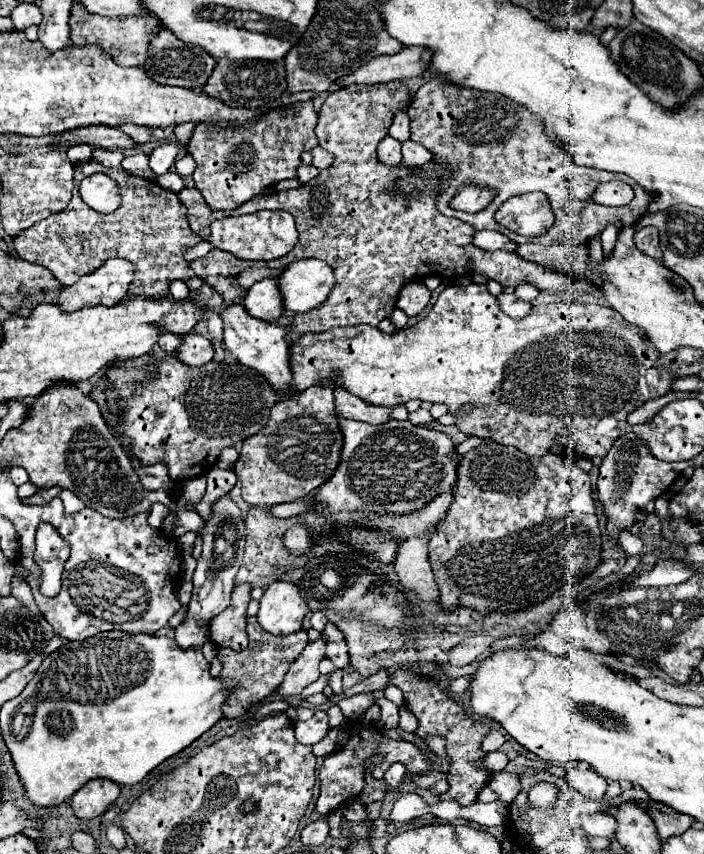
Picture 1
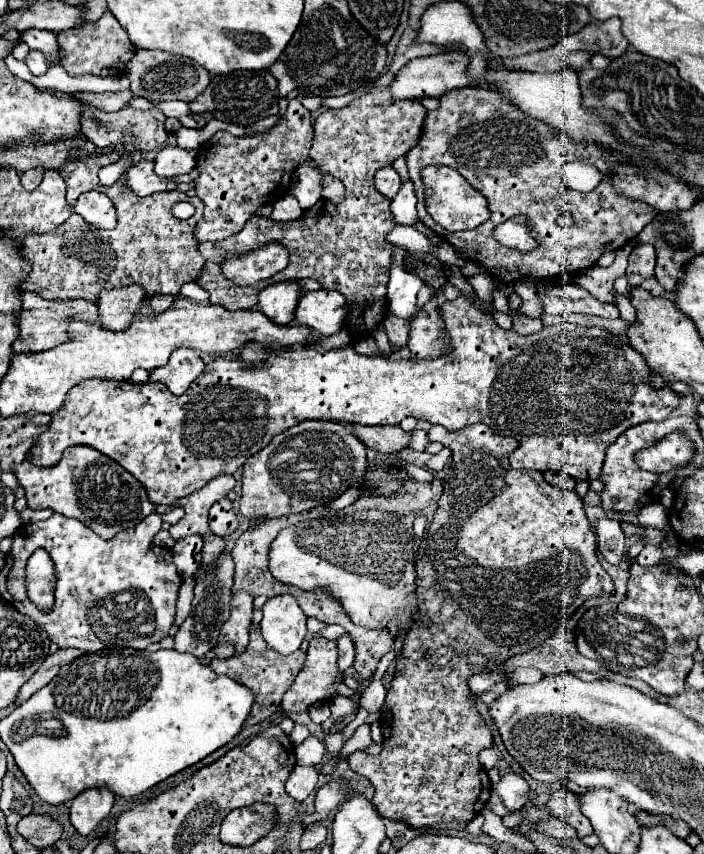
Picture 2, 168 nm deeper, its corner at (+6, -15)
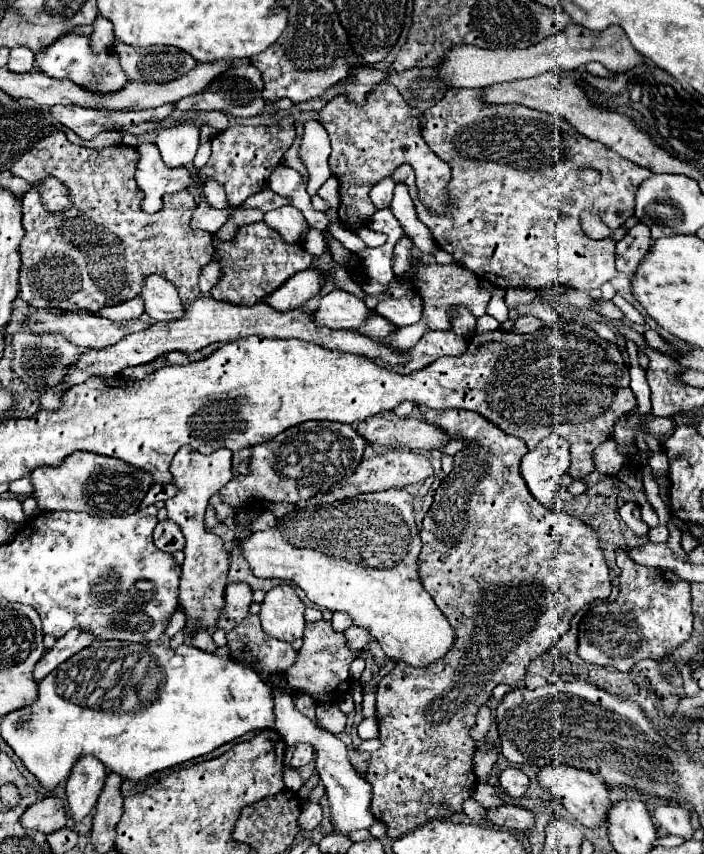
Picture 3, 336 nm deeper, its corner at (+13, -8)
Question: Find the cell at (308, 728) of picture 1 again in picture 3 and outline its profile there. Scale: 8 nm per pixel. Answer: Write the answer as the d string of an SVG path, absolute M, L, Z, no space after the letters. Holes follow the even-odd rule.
M298 744L294 750L294 756L290 760L290 766L300 768L300 766L308 764L312 760L312 754L314 754L314 748L310 748L310 744Z

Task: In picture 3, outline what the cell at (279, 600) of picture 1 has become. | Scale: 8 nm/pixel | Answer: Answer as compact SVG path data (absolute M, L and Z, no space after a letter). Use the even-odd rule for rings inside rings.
M274 586L266 592L262 602L260 620L268 636L274 636L284 642L294 642L302 638L304 632L304 604L294 592L292 586Z

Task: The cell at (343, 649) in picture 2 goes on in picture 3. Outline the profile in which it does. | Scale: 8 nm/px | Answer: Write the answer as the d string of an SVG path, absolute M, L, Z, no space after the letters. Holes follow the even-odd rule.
M350 626L344 632L344 636L346 636L346 646L350 650L354 650L354 652L360 652L368 644L368 640L370 640L368 630L366 628L358 628L358 626Z

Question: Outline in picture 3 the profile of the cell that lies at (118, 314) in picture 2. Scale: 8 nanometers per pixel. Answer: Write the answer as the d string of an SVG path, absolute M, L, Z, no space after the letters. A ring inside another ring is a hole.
M148 276L142 284L140 298L144 300L146 314L152 320L176 320L182 316L182 302L176 288L162 276Z

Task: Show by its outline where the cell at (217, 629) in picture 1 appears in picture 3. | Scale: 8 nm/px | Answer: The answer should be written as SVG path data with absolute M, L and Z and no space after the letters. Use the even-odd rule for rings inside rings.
M244 582L228 584L226 586L226 604L222 608L222 616L218 618L216 628L230 632L234 626L238 626L246 618L250 604L252 604L252 588L248 584L244 584Z

